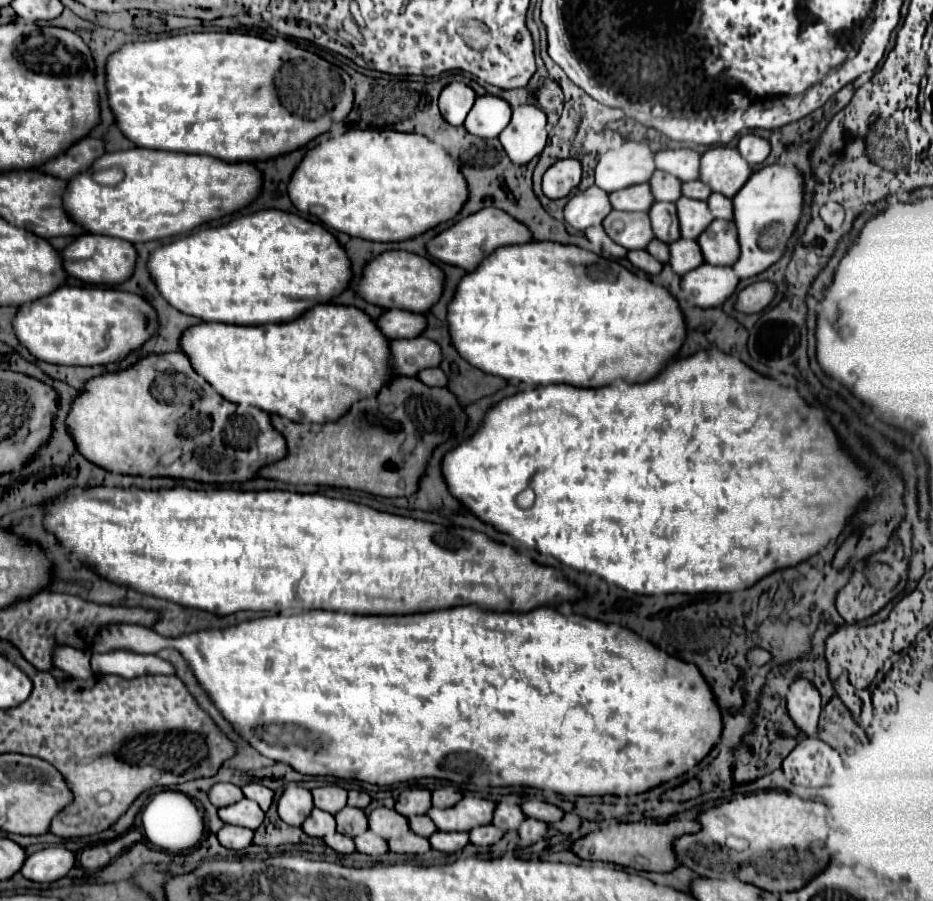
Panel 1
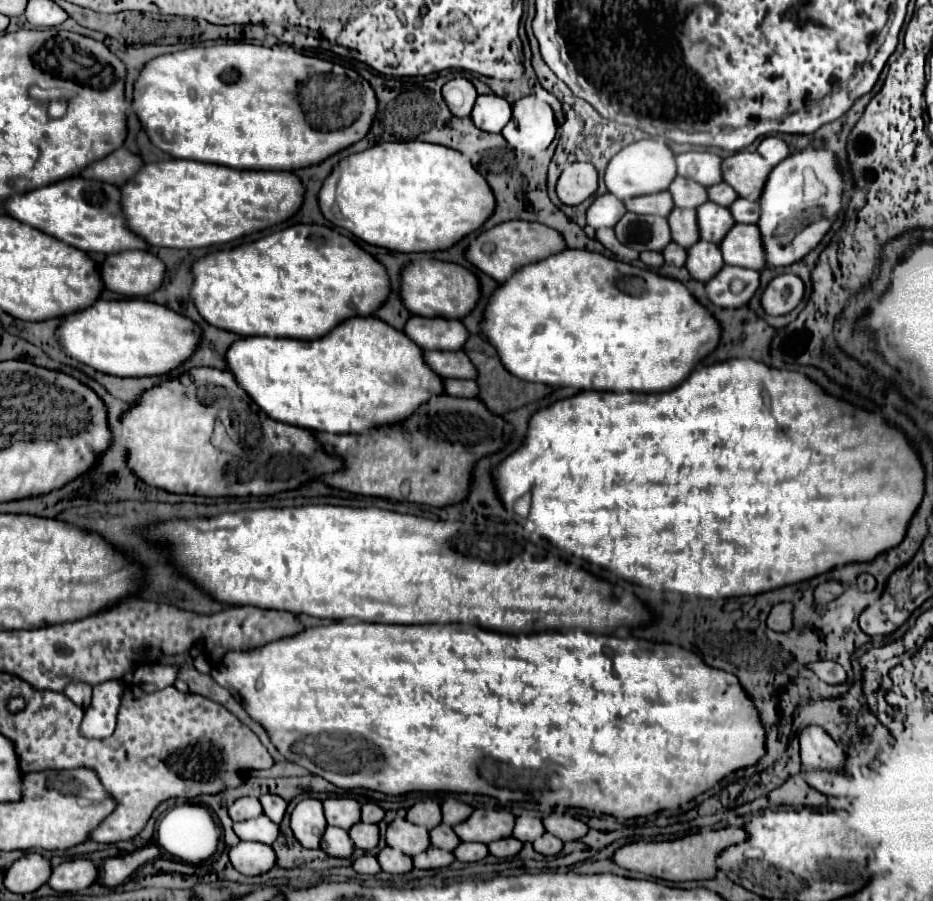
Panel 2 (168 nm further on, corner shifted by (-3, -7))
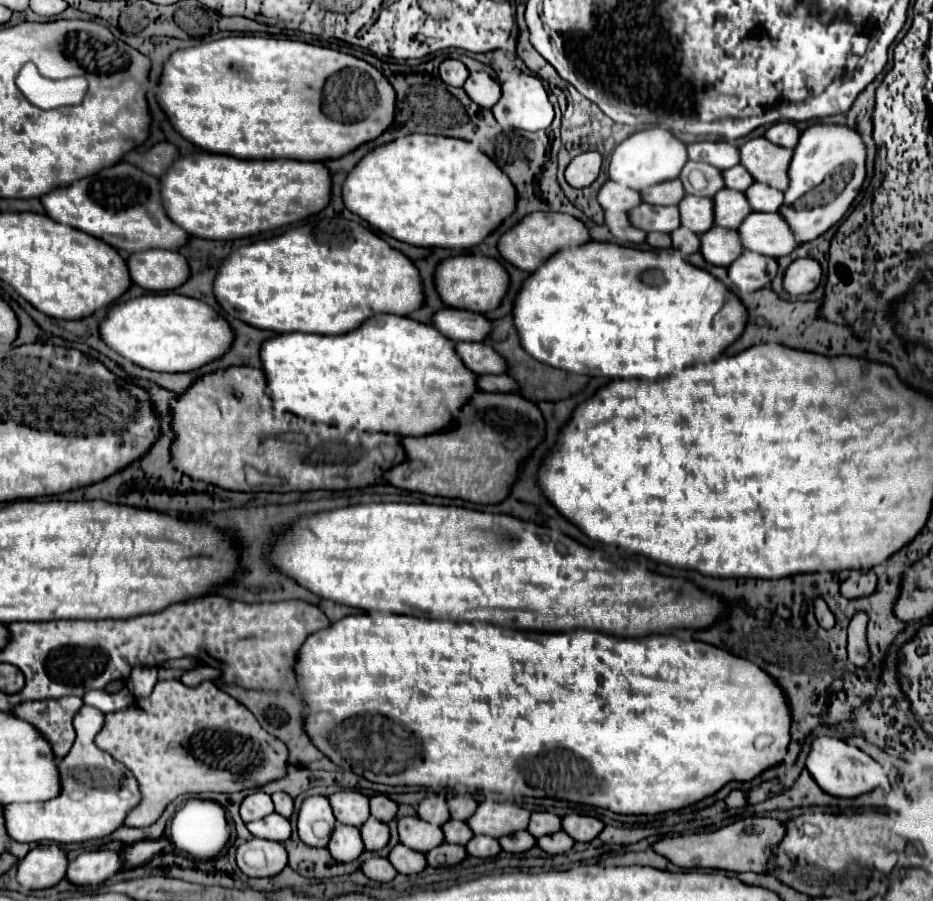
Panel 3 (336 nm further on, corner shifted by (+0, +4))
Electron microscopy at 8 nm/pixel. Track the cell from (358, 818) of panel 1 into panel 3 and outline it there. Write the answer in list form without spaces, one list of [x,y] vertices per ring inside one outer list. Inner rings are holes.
[[[369,817],[361,827],[361,837],[363,837],[363,843],[365,843],[365,849],[367,851],[377,851],[377,849],[383,849],[389,841],[389,827],[387,823],[381,823],[377,821],[375,817]]]

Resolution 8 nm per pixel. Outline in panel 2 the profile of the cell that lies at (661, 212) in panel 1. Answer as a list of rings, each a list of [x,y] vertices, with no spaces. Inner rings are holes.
[[[674,208],[668,216],[670,228],[672,228],[672,240],[684,248],[690,248],[698,242],[698,218],[694,216],[694,210]]]

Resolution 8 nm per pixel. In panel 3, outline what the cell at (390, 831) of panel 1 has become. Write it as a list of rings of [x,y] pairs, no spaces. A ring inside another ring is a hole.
[[[403,817],[397,821],[399,841],[419,853],[427,853],[443,841],[443,831],[437,825],[431,825],[419,817]]]

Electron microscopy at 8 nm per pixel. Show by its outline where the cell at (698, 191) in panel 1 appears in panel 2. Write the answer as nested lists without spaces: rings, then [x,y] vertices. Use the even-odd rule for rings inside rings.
[[[726,182],[710,186],[708,188],[708,196],[710,196],[712,202],[716,202],[720,206],[730,206],[738,198],[738,194],[734,192],[734,188],[730,188],[730,184],[726,184]]]

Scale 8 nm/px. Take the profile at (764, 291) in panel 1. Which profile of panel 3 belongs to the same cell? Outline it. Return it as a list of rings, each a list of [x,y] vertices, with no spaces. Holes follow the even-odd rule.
[[[795,259],[783,277],[783,289],[789,295],[811,293],[821,281],[821,265],[815,259]]]

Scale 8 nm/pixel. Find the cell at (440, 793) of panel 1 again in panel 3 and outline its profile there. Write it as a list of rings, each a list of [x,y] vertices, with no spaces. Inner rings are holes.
[[[453,793],[447,805],[449,805],[451,819],[461,819],[461,821],[467,821],[467,817],[471,817],[471,813],[477,809],[477,801],[469,793],[467,795]]]

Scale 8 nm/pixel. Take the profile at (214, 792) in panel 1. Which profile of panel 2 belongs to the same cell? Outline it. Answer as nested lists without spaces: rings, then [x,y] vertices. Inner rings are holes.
[[[246,796],[246,798],[238,798],[230,808],[228,814],[234,822],[242,822],[242,820],[250,820],[250,818],[258,818],[260,814],[264,814],[262,804],[258,798],[254,796]]]

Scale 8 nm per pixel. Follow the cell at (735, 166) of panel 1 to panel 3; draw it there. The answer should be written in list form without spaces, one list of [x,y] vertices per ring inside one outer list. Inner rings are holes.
[[[765,137],[751,139],[739,147],[741,165],[757,183],[765,183],[779,191],[787,189],[787,161],[791,161],[791,149],[771,145]]]

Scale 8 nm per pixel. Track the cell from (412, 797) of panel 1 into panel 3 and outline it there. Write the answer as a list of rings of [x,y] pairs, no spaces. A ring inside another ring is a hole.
[[[439,795],[437,797],[425,797],[417,805],[417,815],[423,821],[429,821],[433,825],[443,825],[449,819],[445,797],[439,797]]]

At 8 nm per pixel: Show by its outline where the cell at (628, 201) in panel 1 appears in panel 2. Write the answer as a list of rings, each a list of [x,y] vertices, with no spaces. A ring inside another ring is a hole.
[[[664,190],[664,192],[656,192],[656,194],[648,194],[648,196],[628,198],[626,208],[628,208],[628,212],[634,212],[634,214],[668,216],[674,208],[674,200],[672,200],[670,192]]]

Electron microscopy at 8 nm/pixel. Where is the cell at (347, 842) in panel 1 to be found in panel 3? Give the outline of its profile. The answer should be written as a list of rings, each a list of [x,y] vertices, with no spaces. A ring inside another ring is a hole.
[[[377,855],[371,857],[371,859],[367,859],[367,861],[363,861],[361,869],[363,869],[363,873],[369,879],[375,879],[375,881],[381,881],[381,883],[391,881],[397,875],[397,871],[393,869],[393,865],[385,857],[377,857]]]

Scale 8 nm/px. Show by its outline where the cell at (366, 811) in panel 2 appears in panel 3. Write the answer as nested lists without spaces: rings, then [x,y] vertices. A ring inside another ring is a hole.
[[[385,795],[369,797],[369,807],[371,807],[371,815],[383,823],[389,823],[397,813],[397,803]]]

